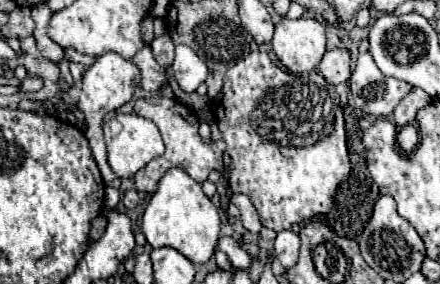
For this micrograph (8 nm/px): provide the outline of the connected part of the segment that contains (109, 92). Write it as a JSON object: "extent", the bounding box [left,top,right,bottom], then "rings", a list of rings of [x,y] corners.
{"extent":[78,53,138,189],"rings":[[[106,53],[106,55],[98,57],[96,63],[82,75],[82,91],[80,91],[80,99],[78,99],[78,109],[82,111],[82,115],[86,119],[86,139],[90,141],[90,149],[92,149],[98,169],[104,177],[104,183],[110,187],[116,187],[116,189],[120,189],[120,179],[110,171],[108,161],[106,161],[106,145],[104,145],[104,137],[102,137],[102,117],[110,111],[122,107],[124,103],[128,103],[134,95],[136,85],[138,85],[138,67],[134,67],[134,63],[130,63],[128,59],[122,59],[118,53]]]}

